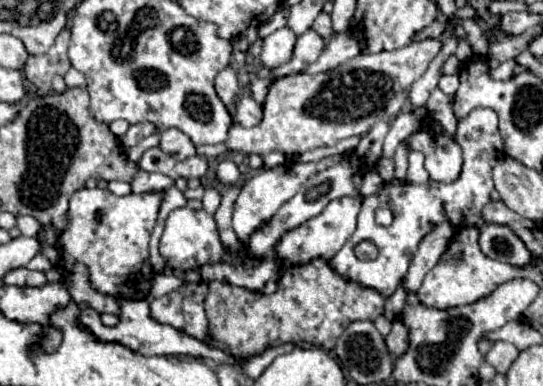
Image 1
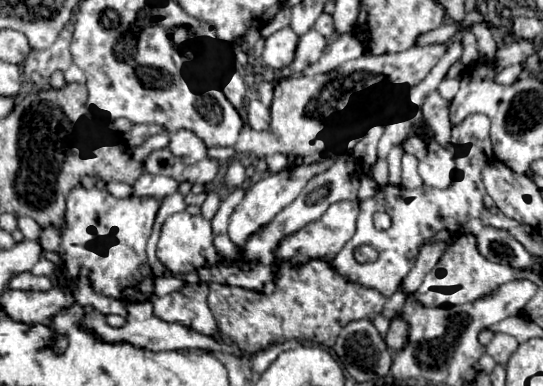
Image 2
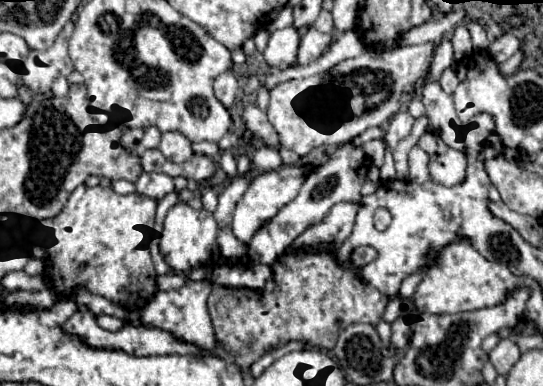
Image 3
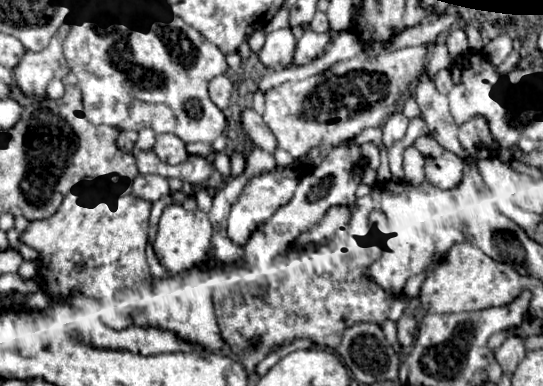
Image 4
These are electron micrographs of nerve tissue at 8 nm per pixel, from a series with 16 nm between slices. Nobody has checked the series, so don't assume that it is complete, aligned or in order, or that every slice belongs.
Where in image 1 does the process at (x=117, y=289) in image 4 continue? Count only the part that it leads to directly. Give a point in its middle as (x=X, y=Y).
(x=110, y=234)

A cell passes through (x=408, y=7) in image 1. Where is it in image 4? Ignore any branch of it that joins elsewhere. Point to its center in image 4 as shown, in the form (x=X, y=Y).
(x=396, y=8)

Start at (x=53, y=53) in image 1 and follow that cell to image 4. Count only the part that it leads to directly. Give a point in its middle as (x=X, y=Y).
(x=33, y=76)

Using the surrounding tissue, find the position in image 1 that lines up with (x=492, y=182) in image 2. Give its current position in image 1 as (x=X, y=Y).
(x=501, y=176)

